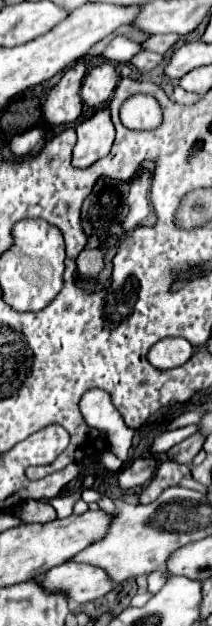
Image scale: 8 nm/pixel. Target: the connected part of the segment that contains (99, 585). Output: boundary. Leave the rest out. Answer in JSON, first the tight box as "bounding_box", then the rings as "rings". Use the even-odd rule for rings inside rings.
{"bounding_box":[40,561,116,605],"rings":[[[68,561],[50,569],[46,575],[40,577],[40,583],[48,591],[68,593],[70,601],[80,605],[100,599],[116,587],[112,577],[108,577],[102,567],[76,561]]]}

